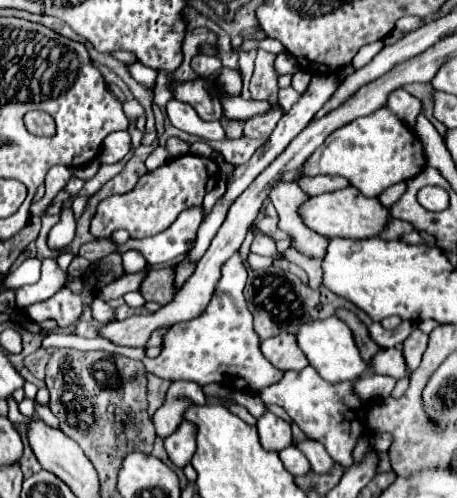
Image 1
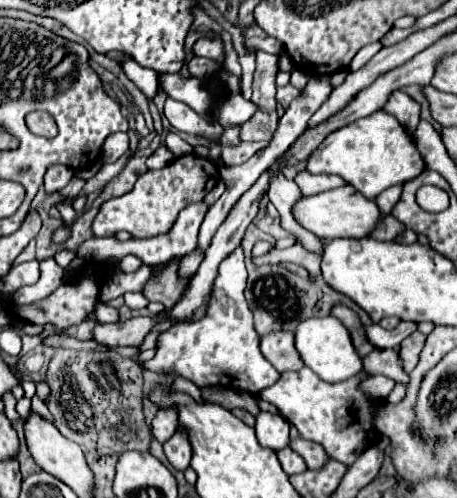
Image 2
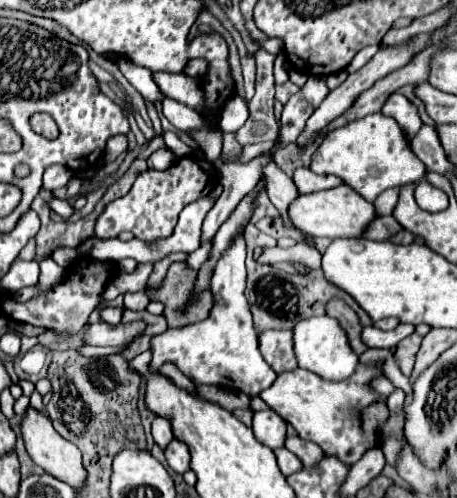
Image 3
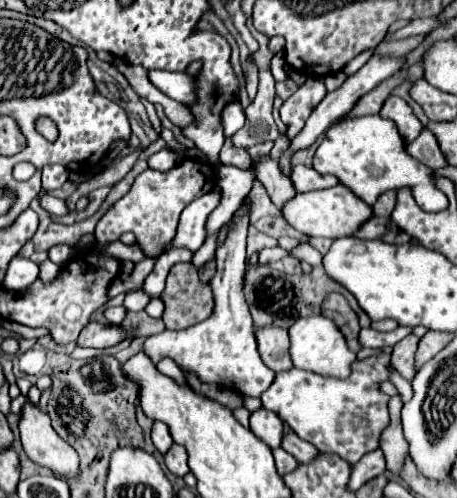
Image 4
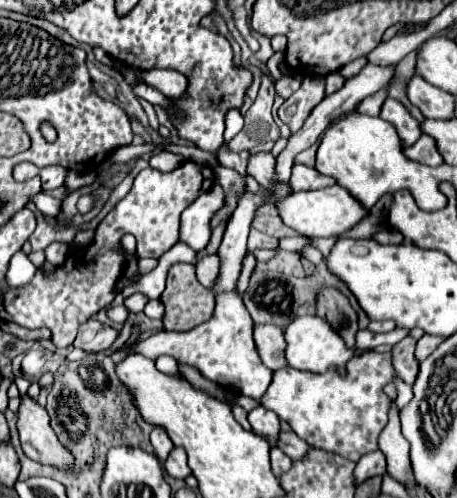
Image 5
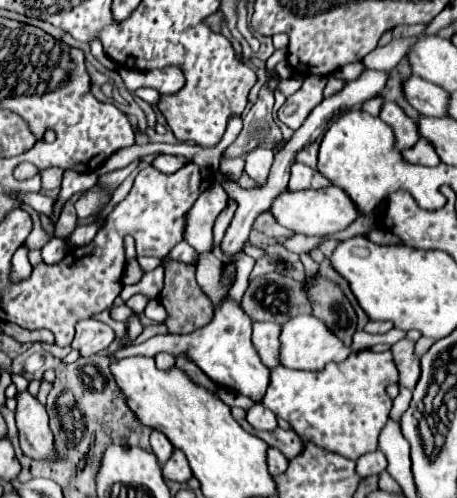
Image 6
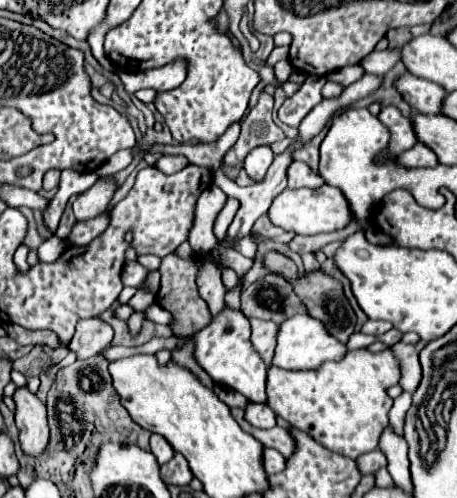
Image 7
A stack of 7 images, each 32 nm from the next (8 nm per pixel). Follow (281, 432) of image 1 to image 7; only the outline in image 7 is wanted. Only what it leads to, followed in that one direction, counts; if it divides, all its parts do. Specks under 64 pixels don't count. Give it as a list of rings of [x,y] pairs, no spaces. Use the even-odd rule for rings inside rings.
[[[248,402],[244,412],[246,412],[246,420],[256,428],[272,428],[272,426],[276,426],[276,414],[266,404]]]

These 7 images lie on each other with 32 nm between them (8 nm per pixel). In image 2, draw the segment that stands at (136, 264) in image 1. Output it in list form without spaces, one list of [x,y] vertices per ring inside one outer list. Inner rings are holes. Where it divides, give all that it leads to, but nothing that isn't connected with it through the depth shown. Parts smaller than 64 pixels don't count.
[[[128,255],[122,258],[119,262],[119,266],[121,271],[125,273],[130,273],[138,270],[138,268],[142,265],[142,261],[135,256]]]

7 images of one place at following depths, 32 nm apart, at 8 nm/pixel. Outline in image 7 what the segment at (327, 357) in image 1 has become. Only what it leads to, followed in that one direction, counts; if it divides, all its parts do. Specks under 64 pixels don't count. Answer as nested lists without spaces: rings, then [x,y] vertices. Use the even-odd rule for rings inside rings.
[[[296,314],[280,324],[272,366],[284,368],[284,370],[312,370],[312,368],[318,368],[324,360],[336,360],[336,358],[340,360],[344,352],[346,352],[346,346],[334,336],[330,336],[324,324],[320,324],[320,320],[308,314]]]

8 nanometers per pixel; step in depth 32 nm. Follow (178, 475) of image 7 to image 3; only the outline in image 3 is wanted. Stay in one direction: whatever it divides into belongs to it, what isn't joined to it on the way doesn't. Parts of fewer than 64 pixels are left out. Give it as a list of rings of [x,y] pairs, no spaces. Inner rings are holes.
[[[172,440],[172,446],[166,448],[166,462],[176,474],[184,474],[188,470],[188,446]]]

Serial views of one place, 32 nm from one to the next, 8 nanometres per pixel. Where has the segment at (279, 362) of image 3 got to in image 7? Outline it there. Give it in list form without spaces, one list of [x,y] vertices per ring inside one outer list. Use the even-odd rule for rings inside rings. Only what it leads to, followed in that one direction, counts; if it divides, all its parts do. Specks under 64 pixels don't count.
[[[248,318],[250,326],[252,326],[252,344],[256,348],[256,352],[262,356],[262,360],[270,366],[272,360],[272,352],[276,346],[276,332],[278,332],[278,324],[266,322],[266,320],[256,320],[256,318]]]

